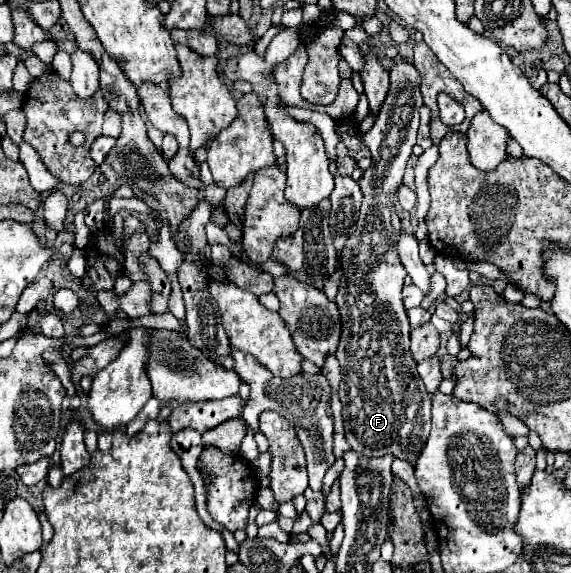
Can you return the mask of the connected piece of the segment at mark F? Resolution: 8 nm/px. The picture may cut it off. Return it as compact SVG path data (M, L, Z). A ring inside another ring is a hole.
M396 60L390 68L390 90L384 106L380 106L374 126L364 134L372 166L358 182L364 200L358 230L340 256L344 278L336 296L342 318L342 338L336 350L342 366L338 396L344 406L346 442L354 452L364 456L394 454L412 464L430 434L432 396L424 392L424 384L416 376L416 360L410 354L410 324L400 294L406 272L400 256L396 256L396 236L400 236L402 224L394 202L412 146L416 144L420 106L420 74L416 66L408 60Z

